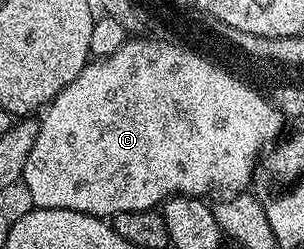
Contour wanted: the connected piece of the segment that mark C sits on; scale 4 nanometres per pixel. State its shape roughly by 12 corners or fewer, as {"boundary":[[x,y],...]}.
{"boundary":[[126,41],[46,107],[34,207],[244,191],[284,113]]}

